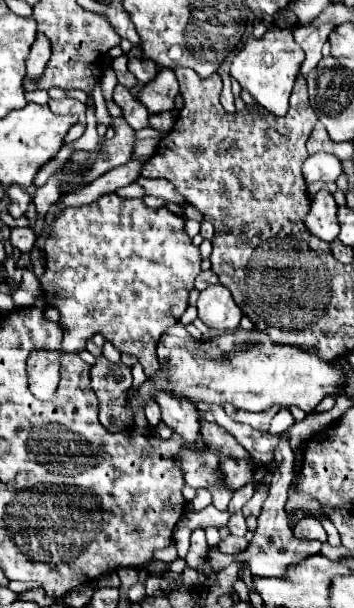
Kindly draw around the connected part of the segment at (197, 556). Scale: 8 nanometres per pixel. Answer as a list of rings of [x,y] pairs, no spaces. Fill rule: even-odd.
[[[196,529],[191,534],[190,548],[186,555],[187,566],[197,568],[201,574],[211,574],[209,566],[205,564],[205,552],[207,552],[207,538],[204,529]]]

